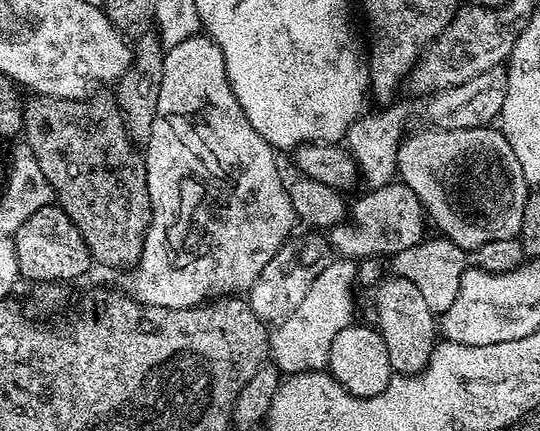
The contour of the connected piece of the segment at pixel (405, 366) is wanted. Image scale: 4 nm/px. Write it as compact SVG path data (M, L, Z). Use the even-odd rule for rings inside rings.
M387 275L374 293L374 312L378 315L376 329L388 348L393 371L404 376L423 372L436 343L436 316L430 312L423 295L408 278L392 275Z

